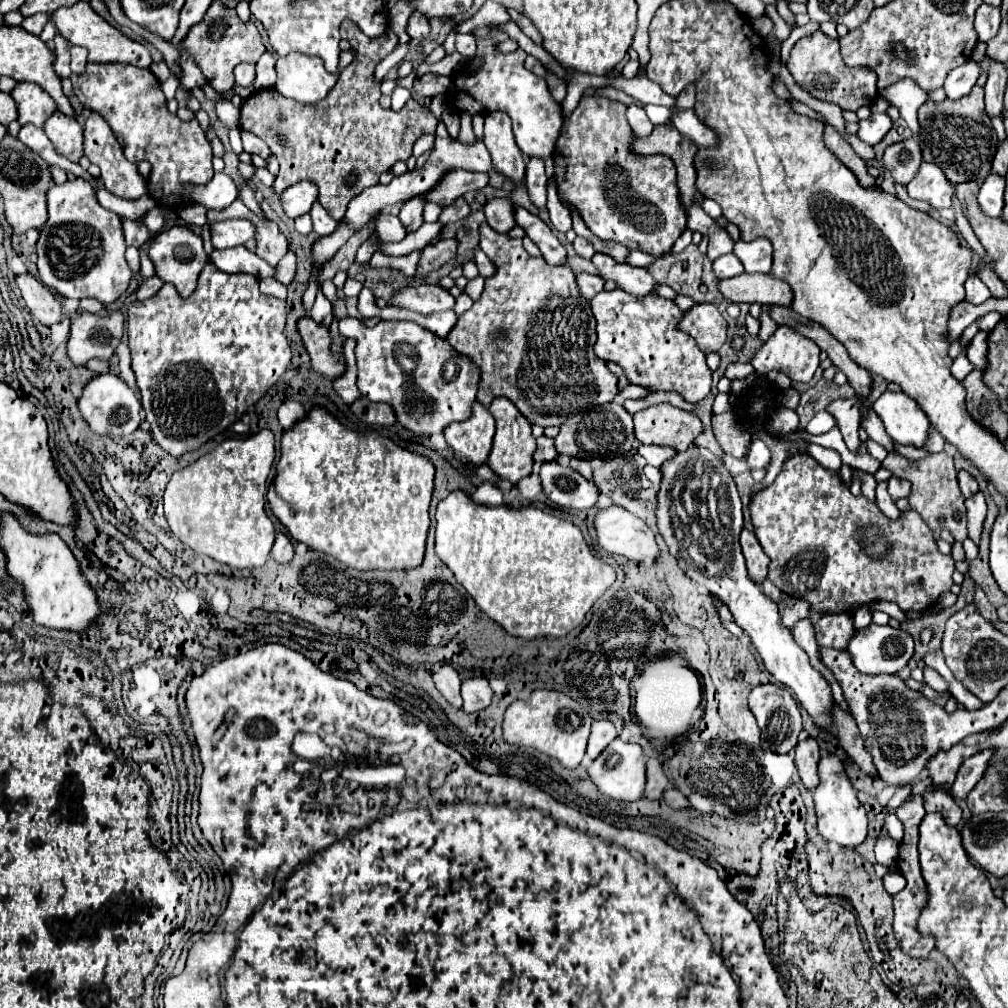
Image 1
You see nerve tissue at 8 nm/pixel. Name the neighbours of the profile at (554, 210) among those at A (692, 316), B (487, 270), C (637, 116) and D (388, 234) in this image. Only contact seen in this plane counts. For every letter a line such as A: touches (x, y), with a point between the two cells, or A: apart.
A: apart
B: apart
C: apart
D: apart

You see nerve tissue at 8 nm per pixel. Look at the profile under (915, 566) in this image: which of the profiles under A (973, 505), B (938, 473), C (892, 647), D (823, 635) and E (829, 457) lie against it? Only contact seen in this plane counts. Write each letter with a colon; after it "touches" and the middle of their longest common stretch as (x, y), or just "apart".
A: apart
B: touches (924, 521)
C: apart
D: touches (837, 612)
E: touches (820, 464)

